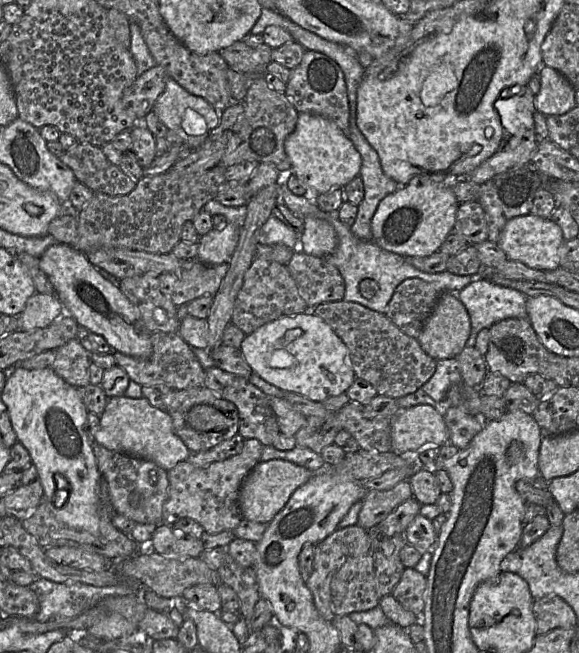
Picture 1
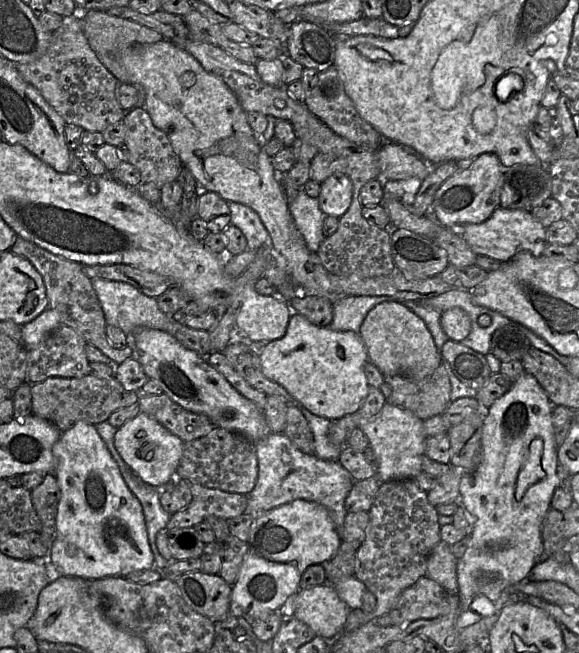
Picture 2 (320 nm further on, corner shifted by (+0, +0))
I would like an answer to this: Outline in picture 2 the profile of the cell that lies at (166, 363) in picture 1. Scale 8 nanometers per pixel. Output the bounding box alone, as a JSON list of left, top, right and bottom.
[10,236,133,366]

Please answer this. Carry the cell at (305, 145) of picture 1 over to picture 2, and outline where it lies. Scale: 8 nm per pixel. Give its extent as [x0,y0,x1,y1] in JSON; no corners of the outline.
[318,173,353,217]

